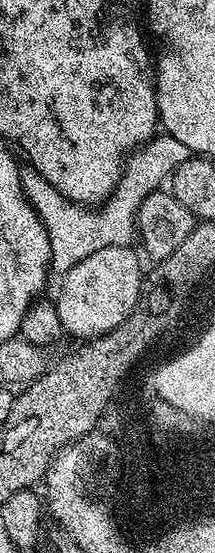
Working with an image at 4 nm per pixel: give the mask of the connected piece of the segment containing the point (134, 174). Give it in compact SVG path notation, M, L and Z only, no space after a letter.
M159 133L125 159L124 169L114 190L97 208L87 208L79 206L77 202L70 202L60 191L52 188L48 180L41 178L34 169L29 169L24 176L24 186L31 192L31 206L38 211L48 232L51 271L59 270L58 274L63 276L85 257L102 248L130 246L136 238L140 204L153 190L159 189L165 183L162 182L165 178L167 181L168 176L173 175L177 166L184 164L184 160L191 156L188 144L180 144L180 140L176 140L171 134Z

